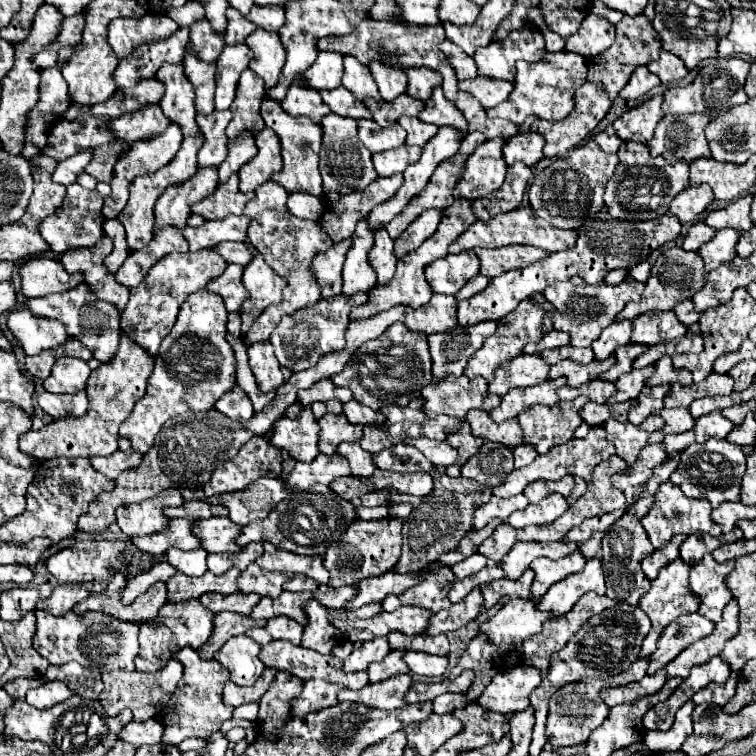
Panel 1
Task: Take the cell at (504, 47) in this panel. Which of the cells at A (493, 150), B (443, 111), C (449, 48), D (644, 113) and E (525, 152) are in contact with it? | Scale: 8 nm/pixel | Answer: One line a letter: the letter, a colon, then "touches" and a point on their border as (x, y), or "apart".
A: apart
B: apart
C: touches (476, 65)
D: apart
E: apart

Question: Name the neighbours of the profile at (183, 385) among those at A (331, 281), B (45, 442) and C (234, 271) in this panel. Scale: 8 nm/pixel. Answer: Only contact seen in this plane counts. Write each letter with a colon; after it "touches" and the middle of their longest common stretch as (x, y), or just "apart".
A: apart
B: touches (139, 399)
C: touches (220, 297)

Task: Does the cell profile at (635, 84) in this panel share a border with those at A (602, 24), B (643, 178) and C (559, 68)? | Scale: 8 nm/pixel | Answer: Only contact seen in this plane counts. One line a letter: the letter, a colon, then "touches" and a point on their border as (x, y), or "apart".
A: apart
B: apart
C: apart

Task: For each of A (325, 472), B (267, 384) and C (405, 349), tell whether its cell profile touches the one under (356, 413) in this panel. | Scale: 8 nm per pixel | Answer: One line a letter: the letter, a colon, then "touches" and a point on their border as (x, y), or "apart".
A: apart
B: apart
C: touches (366, 405)

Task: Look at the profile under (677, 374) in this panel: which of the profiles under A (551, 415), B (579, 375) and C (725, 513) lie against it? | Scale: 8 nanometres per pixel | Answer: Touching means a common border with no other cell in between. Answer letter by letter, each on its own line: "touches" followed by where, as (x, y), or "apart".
A: apart
B: apart
C: apart

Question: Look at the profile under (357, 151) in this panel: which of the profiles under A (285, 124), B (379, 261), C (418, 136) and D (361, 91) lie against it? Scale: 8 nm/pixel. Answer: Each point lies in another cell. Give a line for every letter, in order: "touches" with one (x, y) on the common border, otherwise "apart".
A: touches (318, 159)
B: apart
C: apart
D: apart

